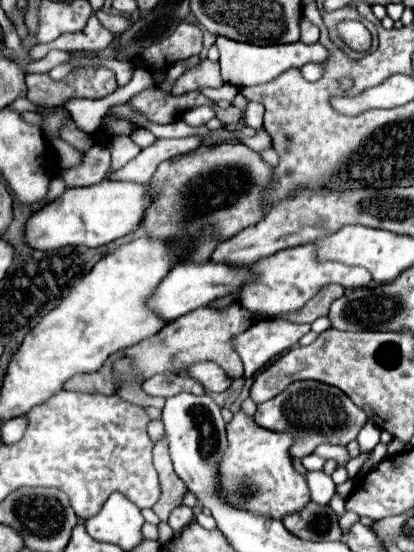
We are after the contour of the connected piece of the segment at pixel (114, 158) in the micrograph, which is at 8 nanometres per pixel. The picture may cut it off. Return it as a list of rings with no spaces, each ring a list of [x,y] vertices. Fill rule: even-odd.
[[[113,136],[109,140],[109,150],[111,150],[111,168],[107,176],[123,168],[129,160],[133,160],[141,152],[141,148],[129,136]]]

